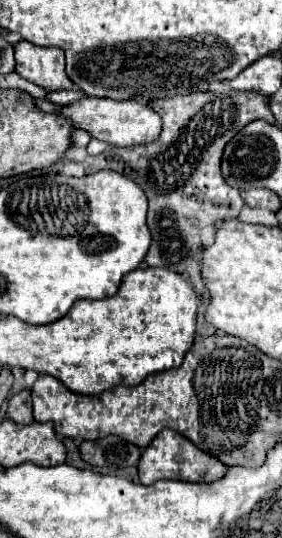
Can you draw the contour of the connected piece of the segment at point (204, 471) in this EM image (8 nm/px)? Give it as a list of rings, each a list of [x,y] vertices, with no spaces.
[[[161,430],[151,444],[145,448],[139,460],[139,480],[141,484],[149,486],[157,480],[185,480],[185,482],[215,482],[221,480],[227,472],[227,466],[221,464],[217,458],[205,454],[199,450],[193,442],[189,442],[185,436],[181,436],[175,430]]]

